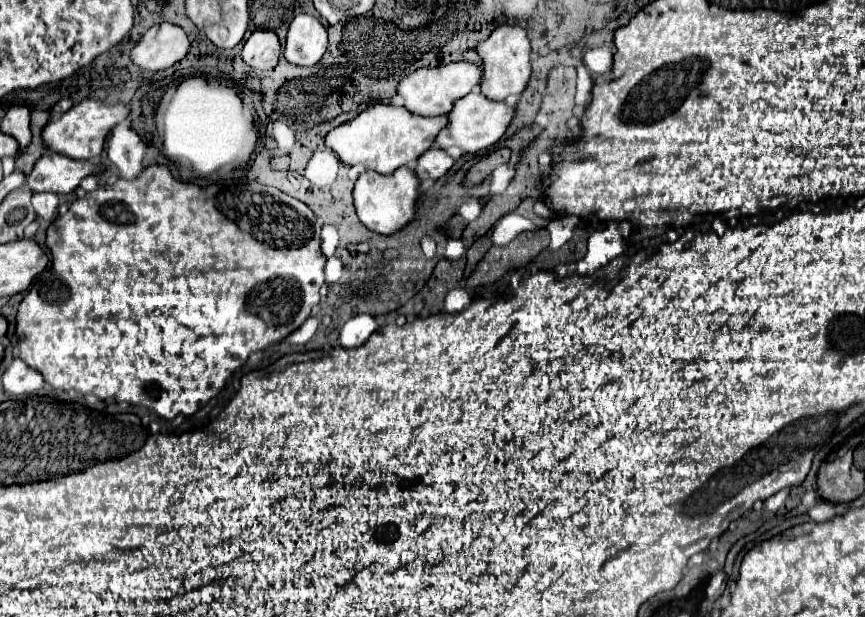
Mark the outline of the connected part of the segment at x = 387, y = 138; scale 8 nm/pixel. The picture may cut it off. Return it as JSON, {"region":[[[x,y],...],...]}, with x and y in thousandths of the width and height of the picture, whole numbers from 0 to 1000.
{"region":[[[434,169],[427,172],[422,182],[417,182],[413,191],[408,191],[401,201],[394,201],[392,207],[383,211],[376,224],[376,233],[392,250],[392,256],[408,269],[408,266],[422,266],[424,276],[434,276],[438,282],[452,282],[464,269],[471,269],[480,263],[489,246],[494,246],[503,220],[517,204],[517,188],[480,188],[471,182],[466,172],[452,172],[452,169]]]}

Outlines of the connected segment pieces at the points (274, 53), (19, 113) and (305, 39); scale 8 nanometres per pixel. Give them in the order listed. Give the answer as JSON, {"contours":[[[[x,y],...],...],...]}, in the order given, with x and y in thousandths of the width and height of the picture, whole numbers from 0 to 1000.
{"contours":[[[[295,49],[281,71],[279,94],[290,107],[299,113],[313,113],[320,107],[320,97],[325,91],[323,62],[313,49]]],[[[15,169],[10,175],[10,182],[3,191],[1,211],[6,217],[13,217],[24,243],[29,243],[36,233],[36,211],[34,211],[34,198],[36,198],[36,178],[31,169]]],[[[346,23],[339,29],[332,49],[327,91],[334,104],[364,107],[378,81],[378,49],[376,42],[357,23]]]]}

